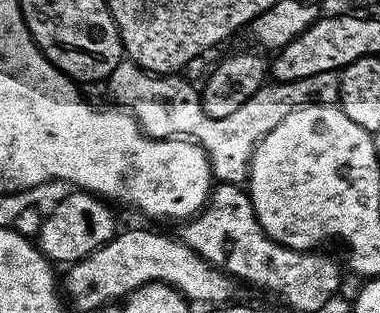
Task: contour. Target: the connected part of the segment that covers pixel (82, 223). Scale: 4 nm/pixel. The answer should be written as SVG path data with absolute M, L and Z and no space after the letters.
M75 190L69 197L62 199L54 212L43 217L38 233L38 247L49 260L59 262L64 266L71 265L83 256L88 256L98 250L103 244L111 242L117 235L116 216L111 212L109 201L92 195L91 192Z

